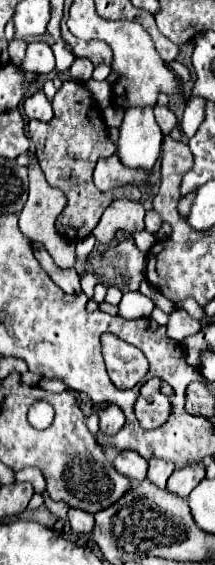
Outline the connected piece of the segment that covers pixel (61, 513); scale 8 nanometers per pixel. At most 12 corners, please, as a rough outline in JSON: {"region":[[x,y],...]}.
{"region":[[45,492],[45,508],[49,512],[65,518],[69,506],[65,502],[51,500]]}

